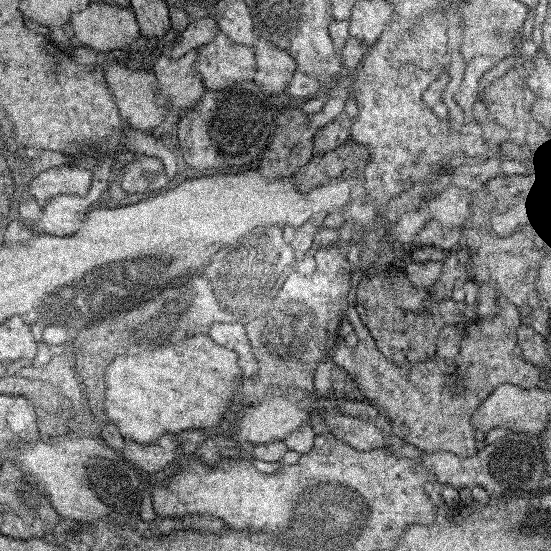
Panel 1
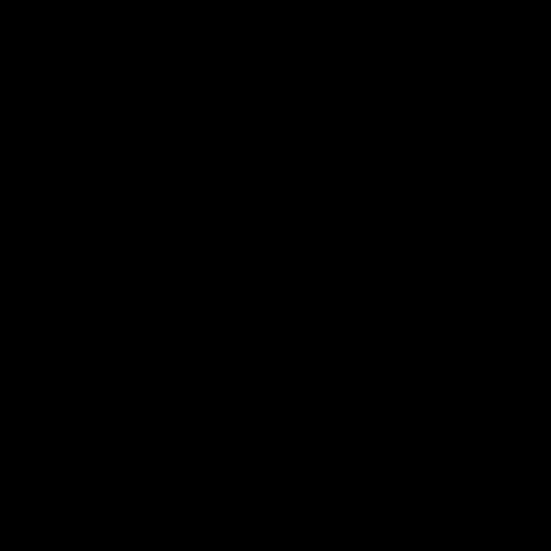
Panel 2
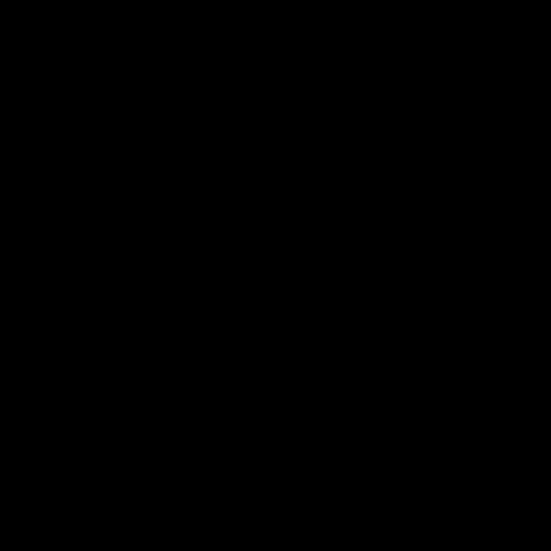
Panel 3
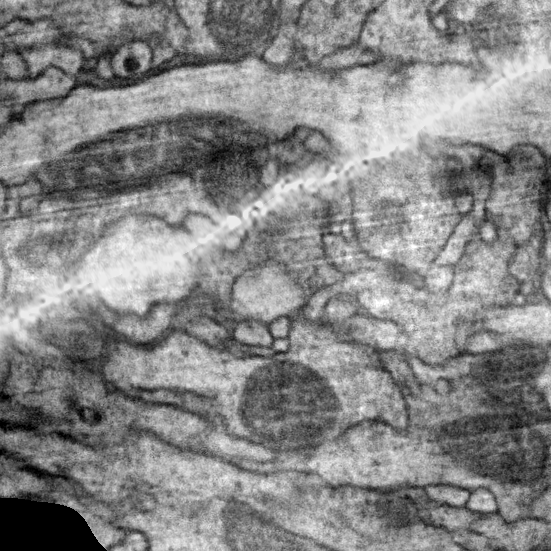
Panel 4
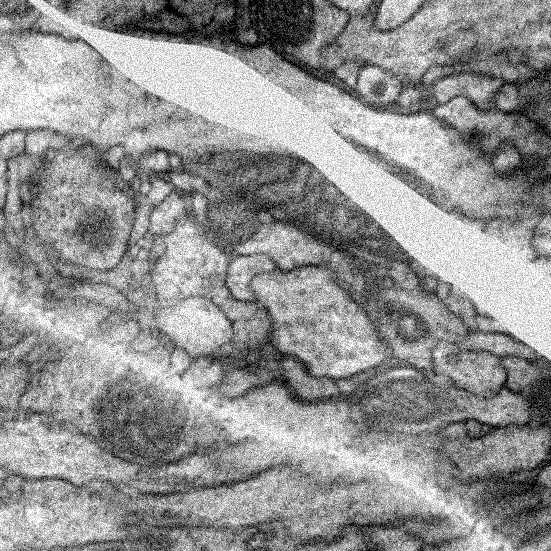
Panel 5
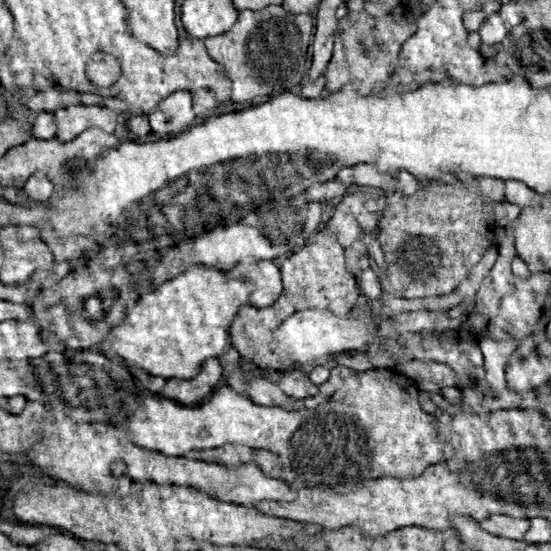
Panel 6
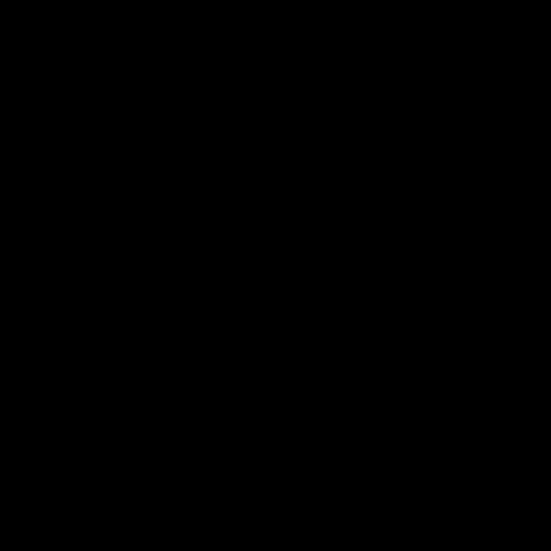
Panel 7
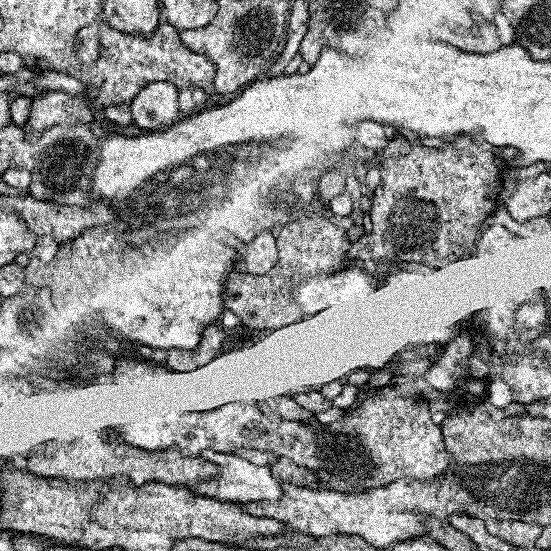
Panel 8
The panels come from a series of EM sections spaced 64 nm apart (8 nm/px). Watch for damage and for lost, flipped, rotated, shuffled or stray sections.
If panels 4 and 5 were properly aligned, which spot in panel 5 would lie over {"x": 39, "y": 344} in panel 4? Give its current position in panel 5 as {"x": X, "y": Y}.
{"x": 410, "y": 427}

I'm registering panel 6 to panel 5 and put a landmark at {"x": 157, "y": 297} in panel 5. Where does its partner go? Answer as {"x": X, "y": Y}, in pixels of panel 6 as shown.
{"x": 350, "y": 316}

